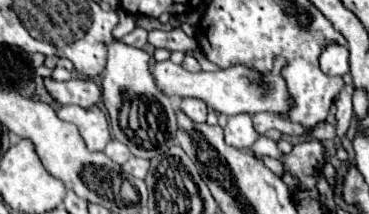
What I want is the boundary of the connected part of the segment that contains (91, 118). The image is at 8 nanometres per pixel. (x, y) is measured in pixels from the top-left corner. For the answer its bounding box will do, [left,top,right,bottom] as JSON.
[58,105,110,151]

